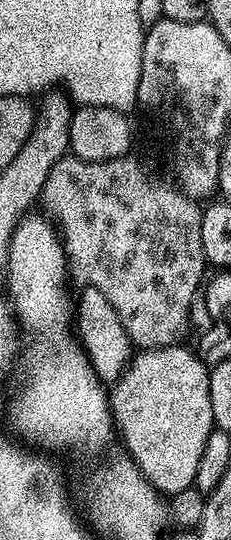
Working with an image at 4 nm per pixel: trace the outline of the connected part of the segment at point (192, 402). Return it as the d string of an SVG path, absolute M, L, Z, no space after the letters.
M171 346L168 348L147 348L139 351L137 355L131 359L130 365L127 366L126 372L121 378L113 384L109 389L108 399L110 402L110 415L114 418L114 426L117 435L122 436L122 440L126 443L125 451L128 453L134 465L142 472L142 476L147 480L154 489L160 494L177 494L186 492L194 487L194 479L196 478L196 466L200 466L200 454L204 454L204 442L208 442L208 434L215 431L215 424L212 416L212 403L209 398L209 376L211 369L207 365L200 362L200 358L195 356L189 347Z

